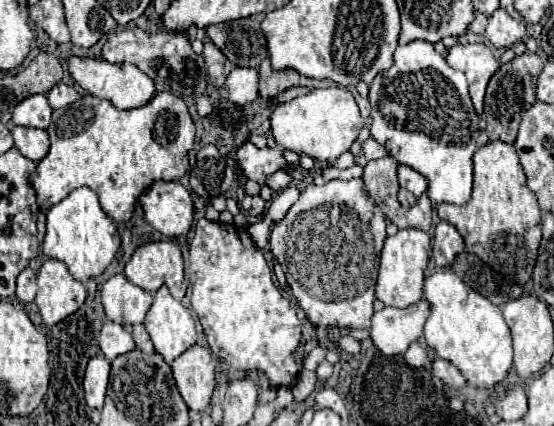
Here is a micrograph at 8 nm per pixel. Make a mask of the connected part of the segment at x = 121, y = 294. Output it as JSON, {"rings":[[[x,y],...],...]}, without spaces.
{"rings":[[[116,274],[102,286],[106,318],[118,324],[140,324],[152,304],[152,294],[132,284],[124,274]]]}

